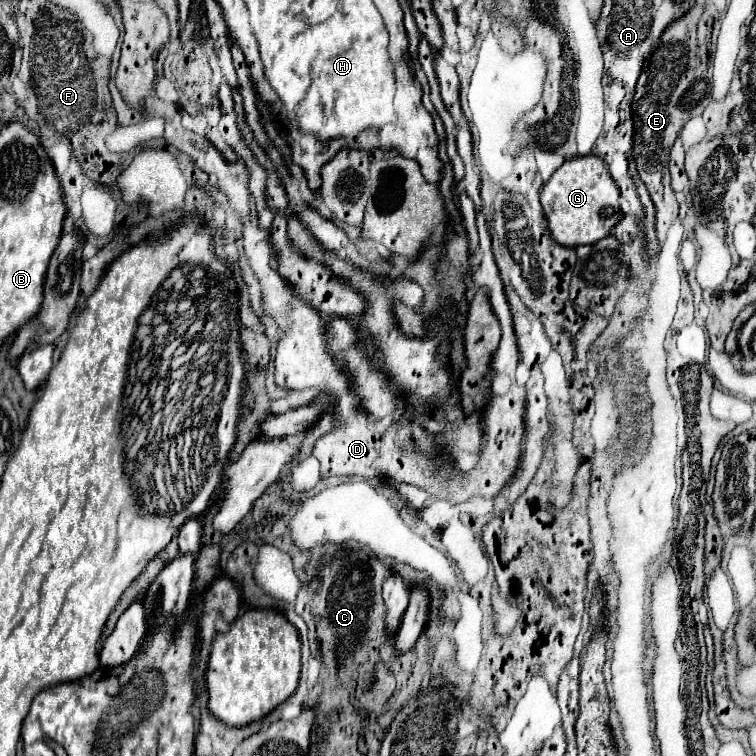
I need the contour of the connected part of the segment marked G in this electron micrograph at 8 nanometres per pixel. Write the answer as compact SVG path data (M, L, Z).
M594 155L564 161L564 165L554 171L554 175L540 193L540 201L552 237L566 247L594 245L606 235L610 235L610 231L622 219L618 197L618 187L610 177L608 167L602 159Z

